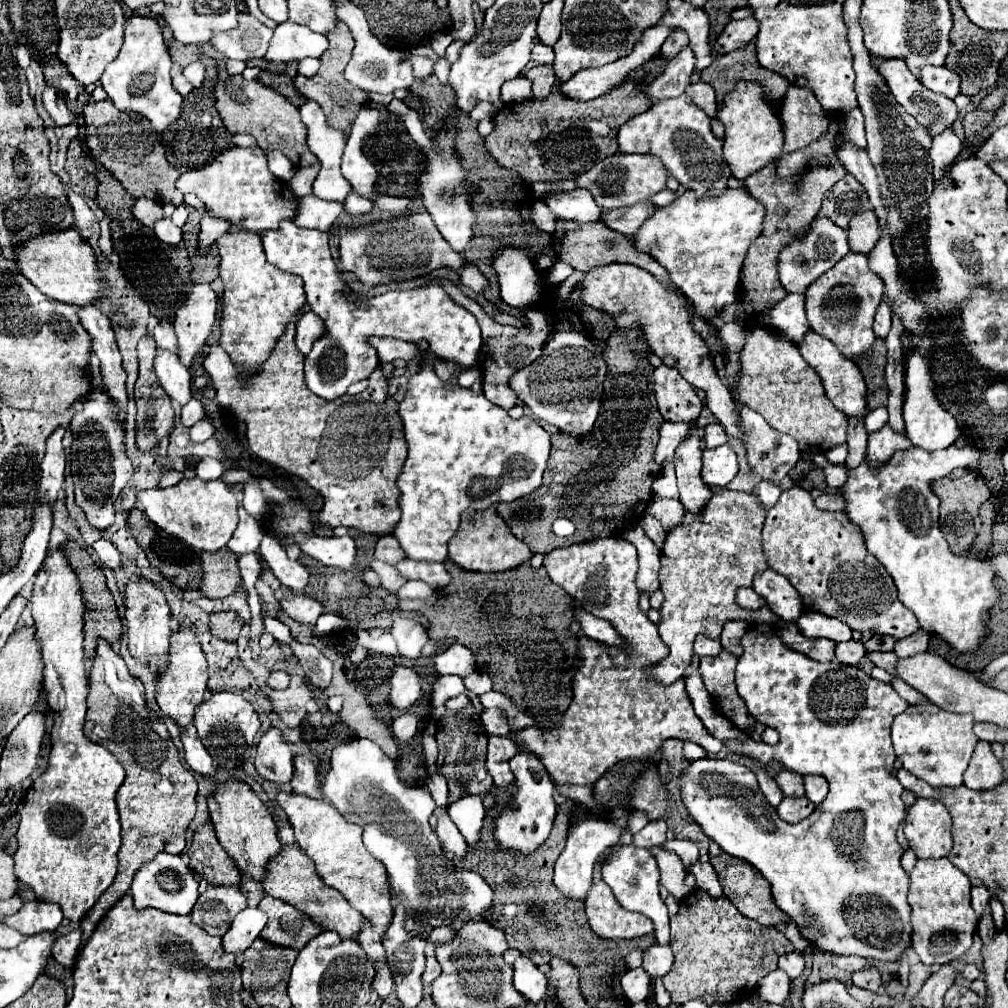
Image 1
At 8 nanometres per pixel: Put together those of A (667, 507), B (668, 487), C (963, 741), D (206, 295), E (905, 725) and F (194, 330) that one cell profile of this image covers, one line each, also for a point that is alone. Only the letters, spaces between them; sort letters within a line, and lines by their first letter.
A
B
C E
D F

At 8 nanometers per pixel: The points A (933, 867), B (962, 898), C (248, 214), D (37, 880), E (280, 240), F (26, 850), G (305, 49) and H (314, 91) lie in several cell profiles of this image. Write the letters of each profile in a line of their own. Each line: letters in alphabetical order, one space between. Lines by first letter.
A B
C
D F
E
G
H

